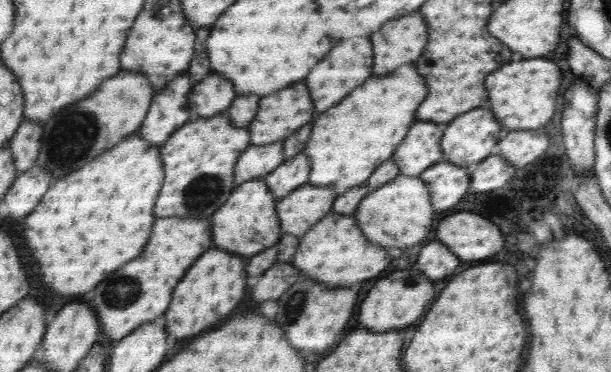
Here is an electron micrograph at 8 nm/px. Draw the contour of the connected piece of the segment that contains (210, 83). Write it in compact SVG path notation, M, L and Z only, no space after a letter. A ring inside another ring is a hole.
M209 74L203 80L192 83L189 100L190 116L199 119L211 119L226 112L237 96L233 84L217 74Z

